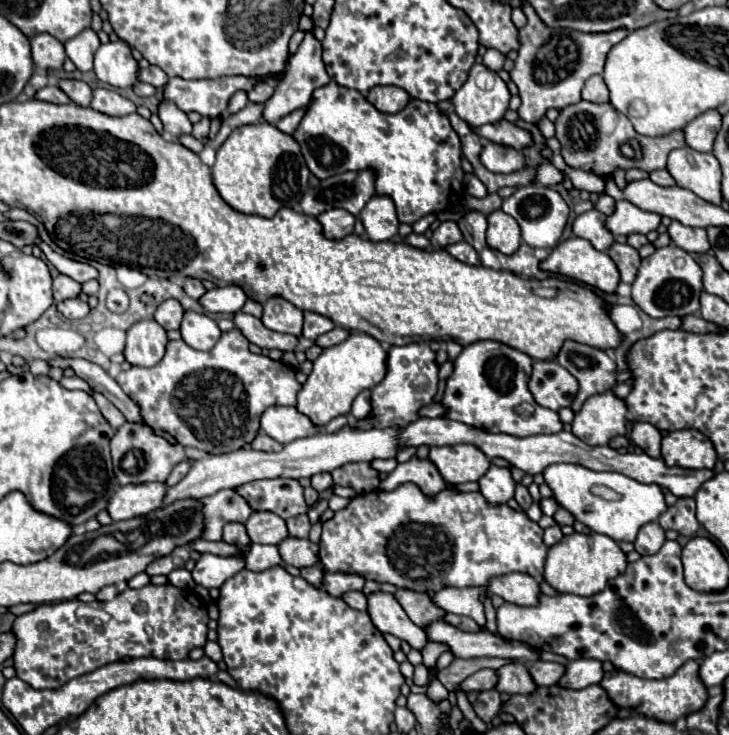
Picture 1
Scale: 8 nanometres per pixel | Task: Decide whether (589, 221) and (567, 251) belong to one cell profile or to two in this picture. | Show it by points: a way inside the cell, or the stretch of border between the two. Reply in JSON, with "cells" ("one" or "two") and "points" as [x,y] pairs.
{"cells":"two","points":[[574,237],[585,238],[596,250],[606,251]]}

